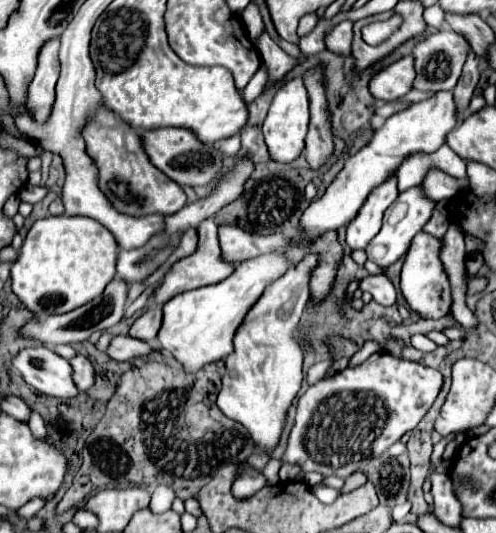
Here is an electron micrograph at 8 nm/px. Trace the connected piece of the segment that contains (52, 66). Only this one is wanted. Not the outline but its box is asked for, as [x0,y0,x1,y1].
[29,41,59,123]

